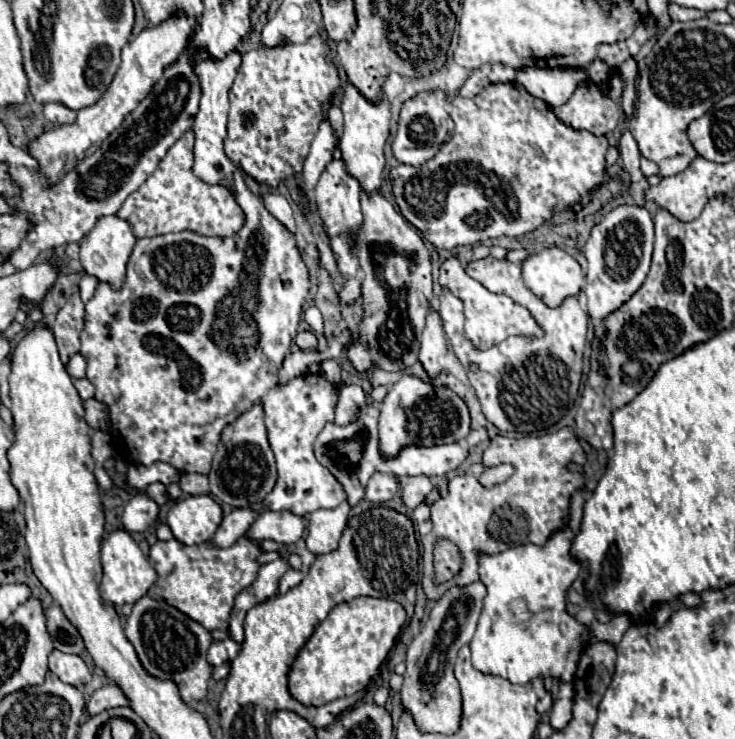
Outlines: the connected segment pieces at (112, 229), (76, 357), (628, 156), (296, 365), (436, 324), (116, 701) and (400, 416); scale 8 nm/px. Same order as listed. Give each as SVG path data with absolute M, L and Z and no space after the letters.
M117 214L101 216L93 226L93 230L81 240L81 264L85 272L97 276L97 280L101 282L109 282L111 286L121 286L125 278L125 266L135 246L135 240L137 238L133 234L133 226L127 220L119 218Z
M73 354L67 362L67 372L73 376L73 378L85 378L85 368L87 368L87 362L81 354Z
M625 130L623 136L621 136L621 140L619 140L619 152L621 152L621 160L623 160L625 168L627 168L627 172L631 174L631 182L639 182L643 178L643 174L639 170L639 158L641 158L641 154L639 154L637 142L631 136L629 130Z
M293 350L287 358L285 358L285 362L283 362L283 366L279 368L279 376L277 376L277 382L279 384L285 384L285 382L289 382L289 380L293 380L293 378L297 378L297 376L303 376L303 374L307 374L307 366L309 364L315 364L313 360L315 360L315 354L319 354L319 350L313 350L313 352L305 352L305 350Z
M429 308L427 314L427 322L423 328L423 340L421 340L421 352L419 352L419 360L425 366L429 376L435 376L441 372L441 356L447 354L447 338L441 326L441 318L439 314Z
M109 682L89 698L87 714L93 716L93 714L99 714L99 712L115 708L115 706L129 706L129 698L123 694L123 690L117 684Z
M405 374L393 384L393 388L387 392L383 400L379 416L381 452L393 456L397 454L397 450L401 450L401 446L407 444L433 446L445 442L459 442L467 438L469 426L469 408L449 386L433 386L417 376Z

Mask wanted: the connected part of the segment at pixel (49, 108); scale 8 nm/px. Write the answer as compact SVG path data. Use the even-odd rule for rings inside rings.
M45 104L45 118L53 124L73 124L77 118L75 110L69 110L67 106L61 104Z

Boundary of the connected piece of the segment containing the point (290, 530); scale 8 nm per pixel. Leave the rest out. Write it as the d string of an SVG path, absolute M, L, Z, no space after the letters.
M261 512L255 522L247 530L247 538L261 542L261 540L275 540L279 544L295 544L305 530L305 518L289 512Z

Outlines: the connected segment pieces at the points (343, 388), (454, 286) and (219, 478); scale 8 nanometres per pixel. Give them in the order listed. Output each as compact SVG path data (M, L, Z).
M339 384L337 386L337 406L335 406L335 424L345 426L353 420L353 414L357 410L357 406L363 406L367 402L361 386L357 384Z
M449 258L441 264L441 274L439 274L439 284L449 286L453 294L463 302L465 306L465 338L475 346L475 348L491 348L499 342L503 342L507 336L541 336L541 328L517 302L513 302L505 294L491 294L481 286L477 280L465 274L457 258Z
M255 402L253 408L243 412L221 432L221 440L213 458L213 468L209 472L209 488L217 500L233 508L245 508L255 502L261 502L273 490L277 480L275 458L267 442L263 416L263 404Z

